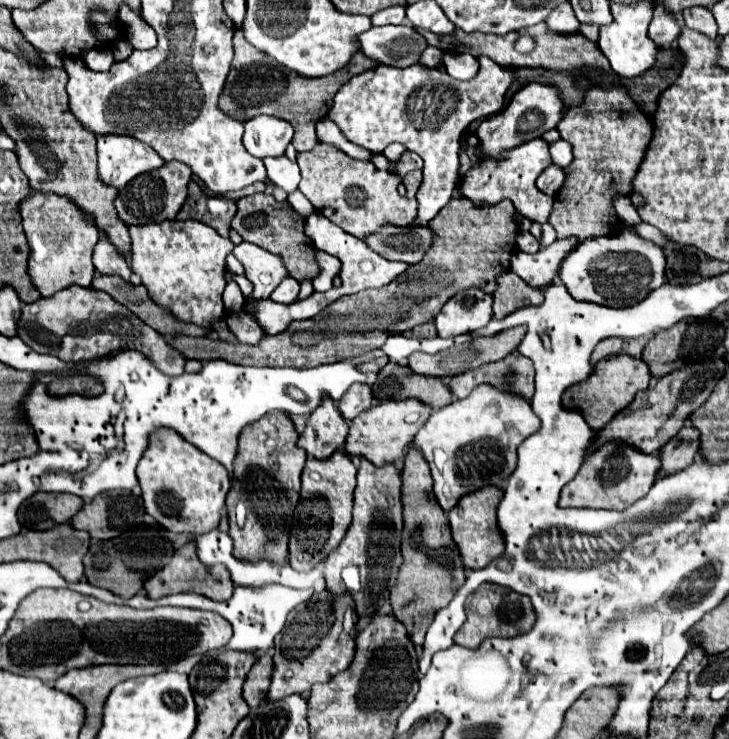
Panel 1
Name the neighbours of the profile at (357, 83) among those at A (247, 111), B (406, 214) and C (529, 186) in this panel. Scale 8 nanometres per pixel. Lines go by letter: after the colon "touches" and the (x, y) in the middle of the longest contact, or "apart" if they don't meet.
A: touches (338, 90)
B: touches (416, 197)
C: touches (456, 185)

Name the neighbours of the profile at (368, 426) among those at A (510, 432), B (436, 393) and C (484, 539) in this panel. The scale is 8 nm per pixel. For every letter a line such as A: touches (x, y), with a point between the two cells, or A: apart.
A: touches (420, 428)
B: touches (406, 399)
C: apart

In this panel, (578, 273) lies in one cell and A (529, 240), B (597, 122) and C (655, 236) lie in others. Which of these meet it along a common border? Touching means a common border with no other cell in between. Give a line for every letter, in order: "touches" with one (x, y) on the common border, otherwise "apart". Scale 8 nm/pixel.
A: apart
B: touches (599, 236)
C: touches (640, 235)

